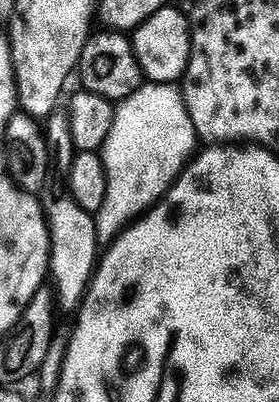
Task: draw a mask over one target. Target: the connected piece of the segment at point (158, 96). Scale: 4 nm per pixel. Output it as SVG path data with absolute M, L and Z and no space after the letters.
M146 82L131 97L120 100L116 109L111 137L107 137L103 148L107 201L95 213L97 241L101 245L112 244L126 227L160 203L199 147L180 86Z

